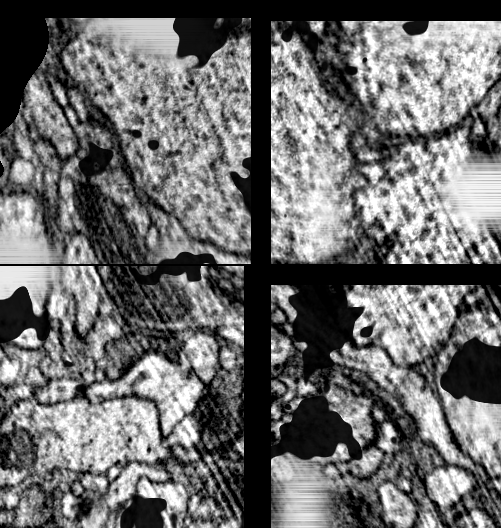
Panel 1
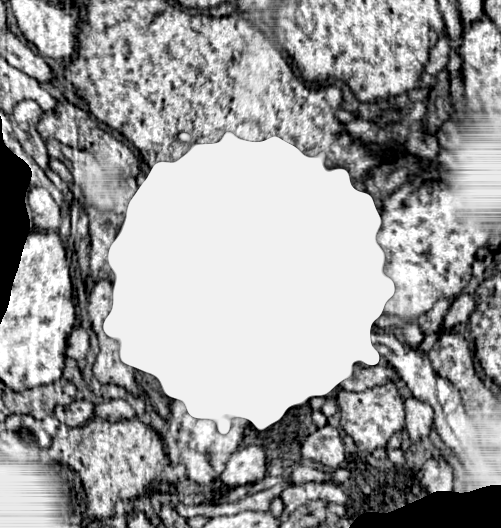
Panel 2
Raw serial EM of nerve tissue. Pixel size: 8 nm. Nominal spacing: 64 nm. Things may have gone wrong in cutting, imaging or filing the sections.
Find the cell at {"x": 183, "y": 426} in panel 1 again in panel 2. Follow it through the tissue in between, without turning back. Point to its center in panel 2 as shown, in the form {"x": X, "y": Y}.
{"x": 246, "y": 467}

